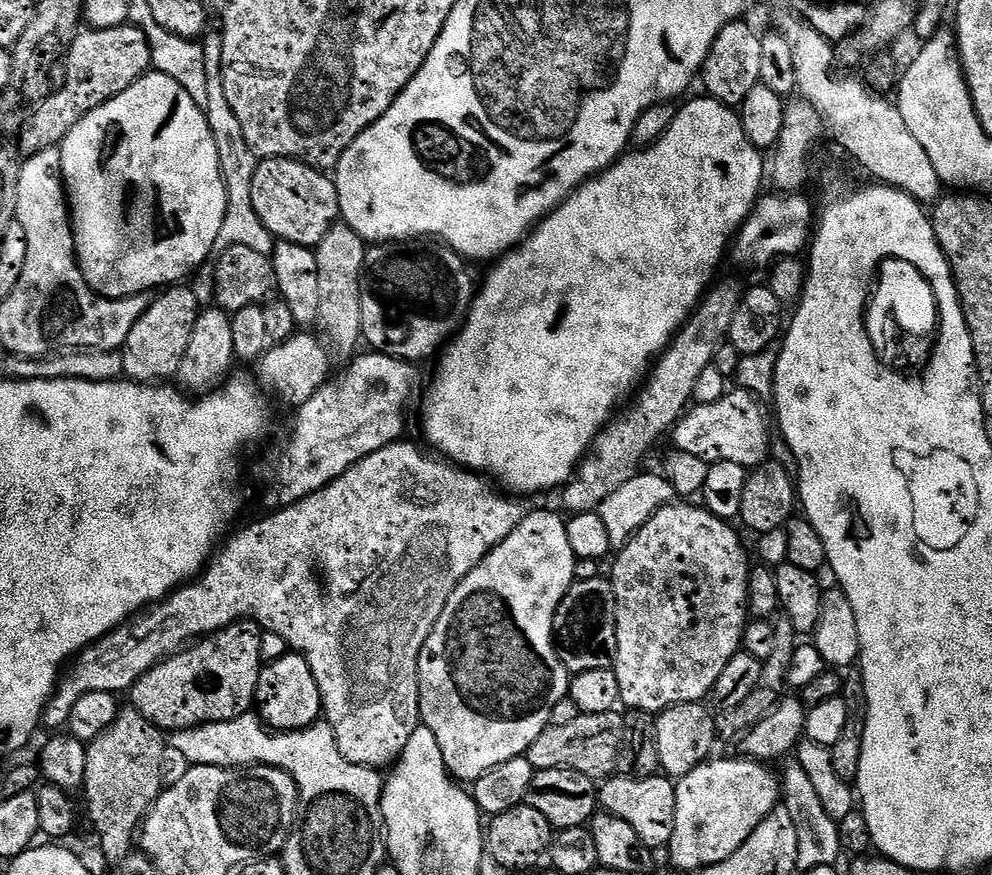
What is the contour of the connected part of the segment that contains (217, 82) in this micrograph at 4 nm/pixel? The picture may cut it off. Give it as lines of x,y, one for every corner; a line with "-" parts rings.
209,31
202,40
202,51
206,62
206,106
204,111
208,117
208,125
214,134
214,146
218,146
218,162
220,177
224,179
226,190
226,218
222,218
222,230
218,230
216,248
223,250
230,246
250,246
250,250
258,250
258,254
271,256
274,238
262,226
262,218
254,210
252,183
258,158
246,146
246,134
242,134
242,125
234,110
230,110
230,102
226,102
226,90
222,82
222,35
219,31

